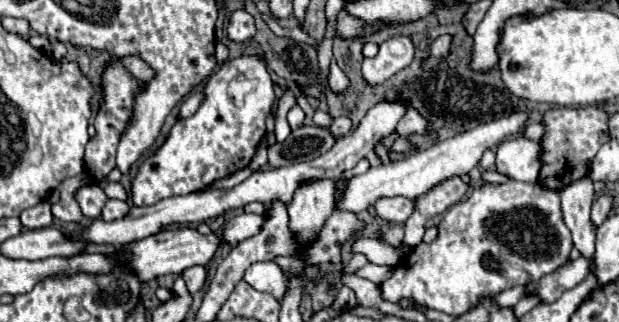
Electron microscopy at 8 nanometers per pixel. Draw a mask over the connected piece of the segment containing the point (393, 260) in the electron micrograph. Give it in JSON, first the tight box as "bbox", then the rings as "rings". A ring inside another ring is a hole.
{"bbox":[352,236,402,268],"rings":[[[356,236],[352,242],[352,254],[364,254],[368,262],[380,264],[380,266],[390,266],[394,268],[402,260],[402,246],[390,246],[384,244],[378,238],[366,238],[366,236]]]}

